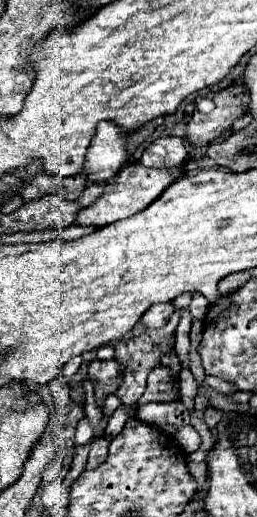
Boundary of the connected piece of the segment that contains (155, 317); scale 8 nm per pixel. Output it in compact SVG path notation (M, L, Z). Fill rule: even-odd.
M169 302L165 304L153 304L143 316L141 316L141 324L149 330L155 330L155 328L163 328L171 316L173 308Z

